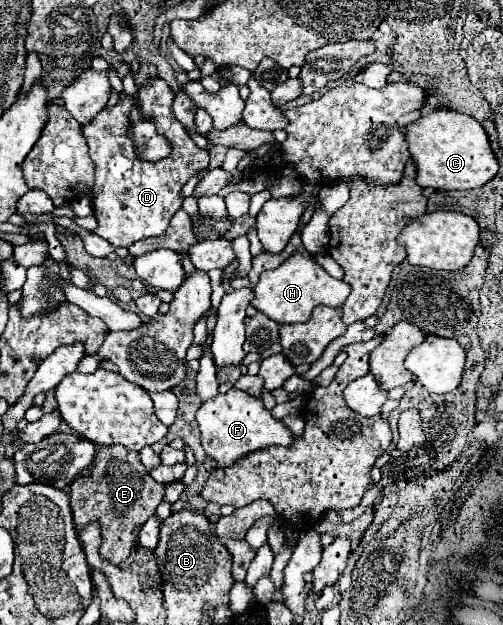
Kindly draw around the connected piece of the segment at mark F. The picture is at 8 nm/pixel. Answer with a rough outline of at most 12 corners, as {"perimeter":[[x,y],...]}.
{"perimeter":[[235,387],[197,411],[205,453],[229,467],[291,431]]}

